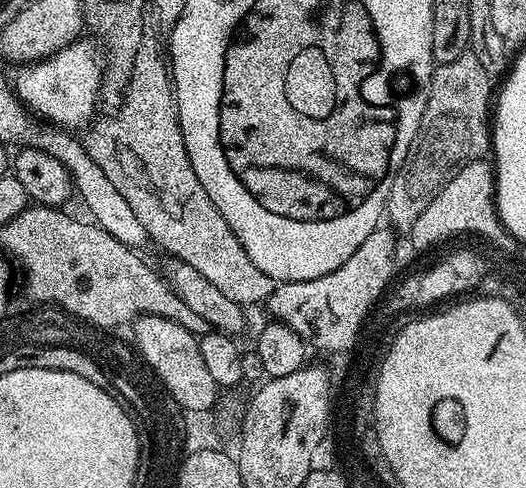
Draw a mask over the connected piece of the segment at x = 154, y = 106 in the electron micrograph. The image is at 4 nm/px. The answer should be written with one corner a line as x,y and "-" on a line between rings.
151,31
144,32
141,45
137,47
121,107
116,113
100,116
86,133
85,144
93,163
109,175
109,183
113,183
125,203
133,207
133,215
137,215
141,227
145,227
148,238
171,253
167,255
189,264
205,275
213,287
244,307
258,301
260,304
261,299
275,290
275,280
249,259
213,199
205,195
205,187
201,187
201,179
197,179
193,163
189,163
169,65

